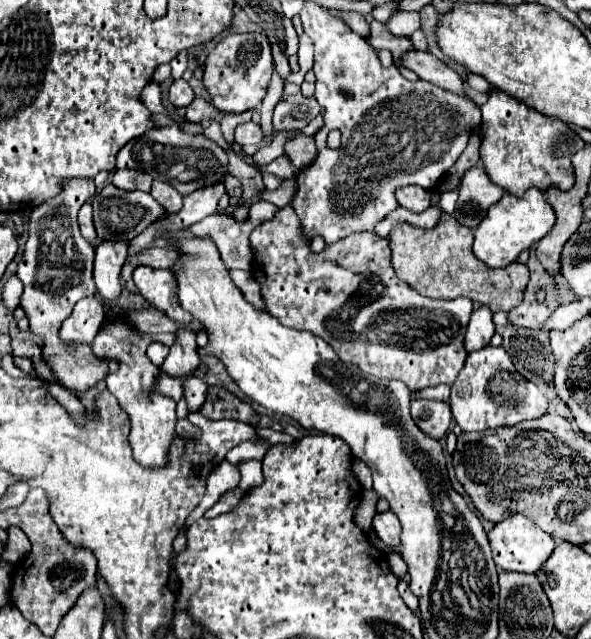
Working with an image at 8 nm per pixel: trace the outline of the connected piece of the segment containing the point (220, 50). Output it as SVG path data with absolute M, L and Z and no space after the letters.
M229 34L207 56L203 64L203 86L211 94L213 106L225 114L241 114L261 104L273 74L271 46L265 34Z

